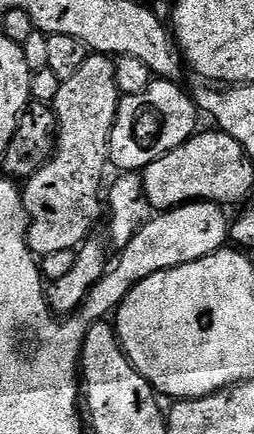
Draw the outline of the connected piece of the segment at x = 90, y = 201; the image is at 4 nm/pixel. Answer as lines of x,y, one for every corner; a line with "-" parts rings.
91,55
72,79
58,86
58,94
52,102
58,117
56,152
29,177
22,189
27,220
26,245
35,258
41,259
56,251
77,250
93,234
90,232
94,224
101,217
103,220
110,136
120,100
116,69
117,64
109,56

